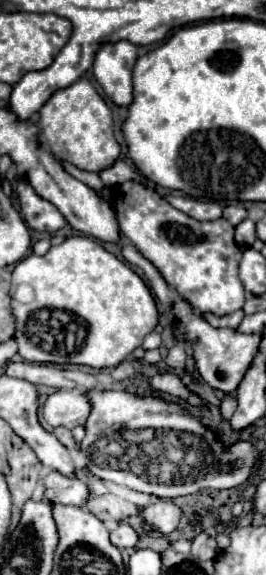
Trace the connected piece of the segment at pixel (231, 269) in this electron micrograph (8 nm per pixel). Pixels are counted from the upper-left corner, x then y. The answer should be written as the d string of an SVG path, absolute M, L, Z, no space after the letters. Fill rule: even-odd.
M126 181L114 187L112 207L120 231L160 271L168 287L200 313L230 315L244 305L244 287L238 277L242 251L234 241L234 227L226 219L198 221L174 209L150 185Z

